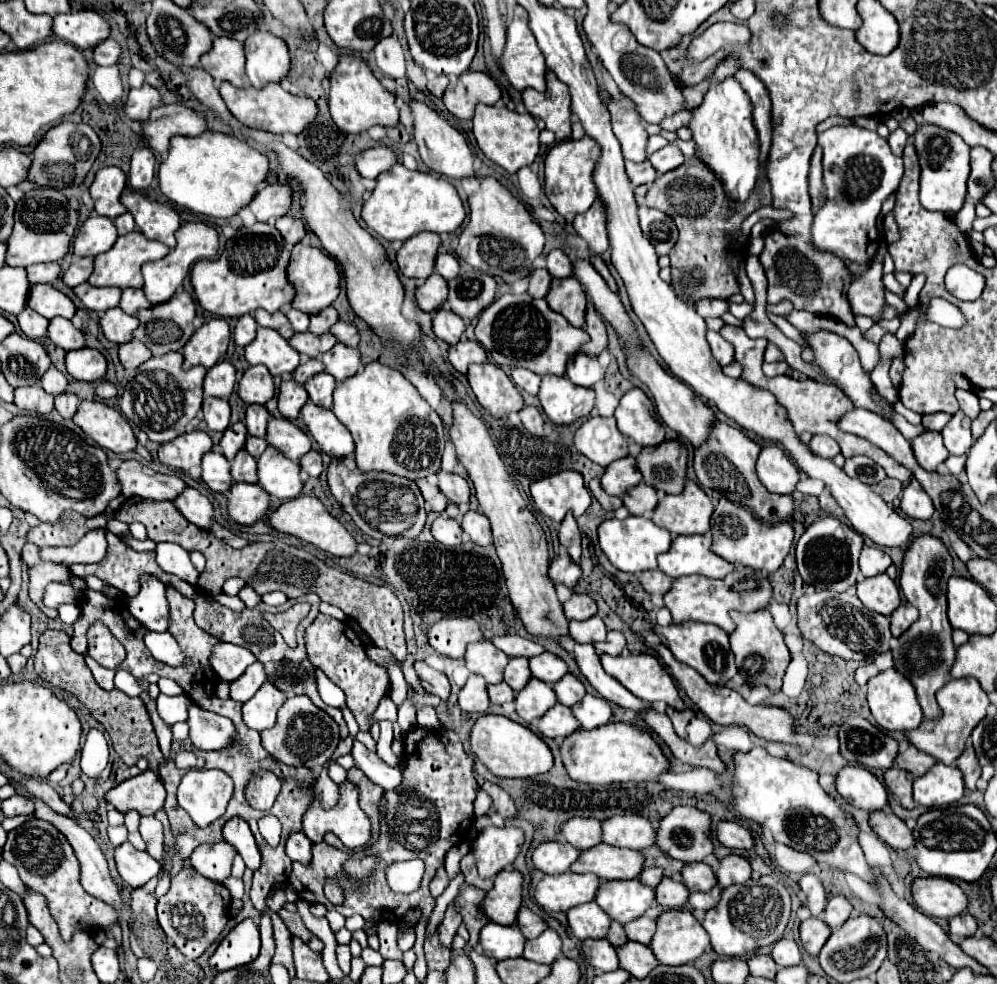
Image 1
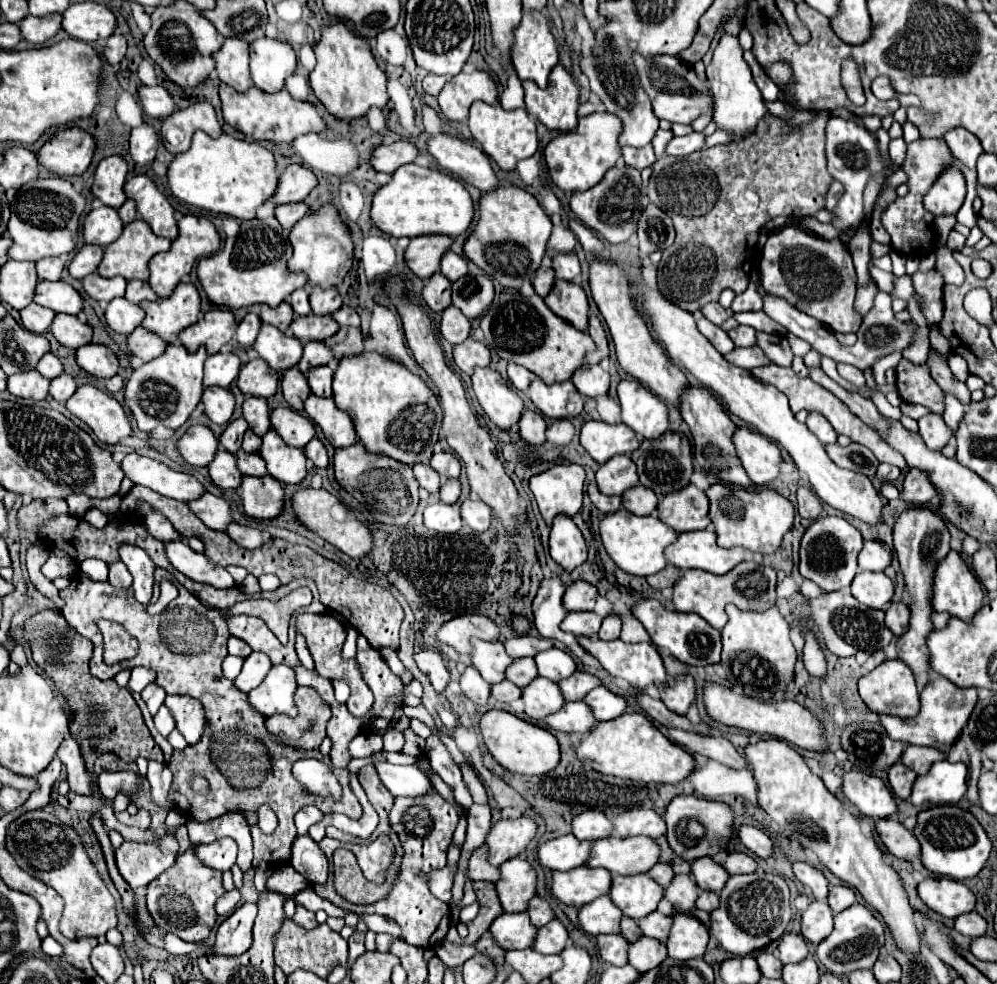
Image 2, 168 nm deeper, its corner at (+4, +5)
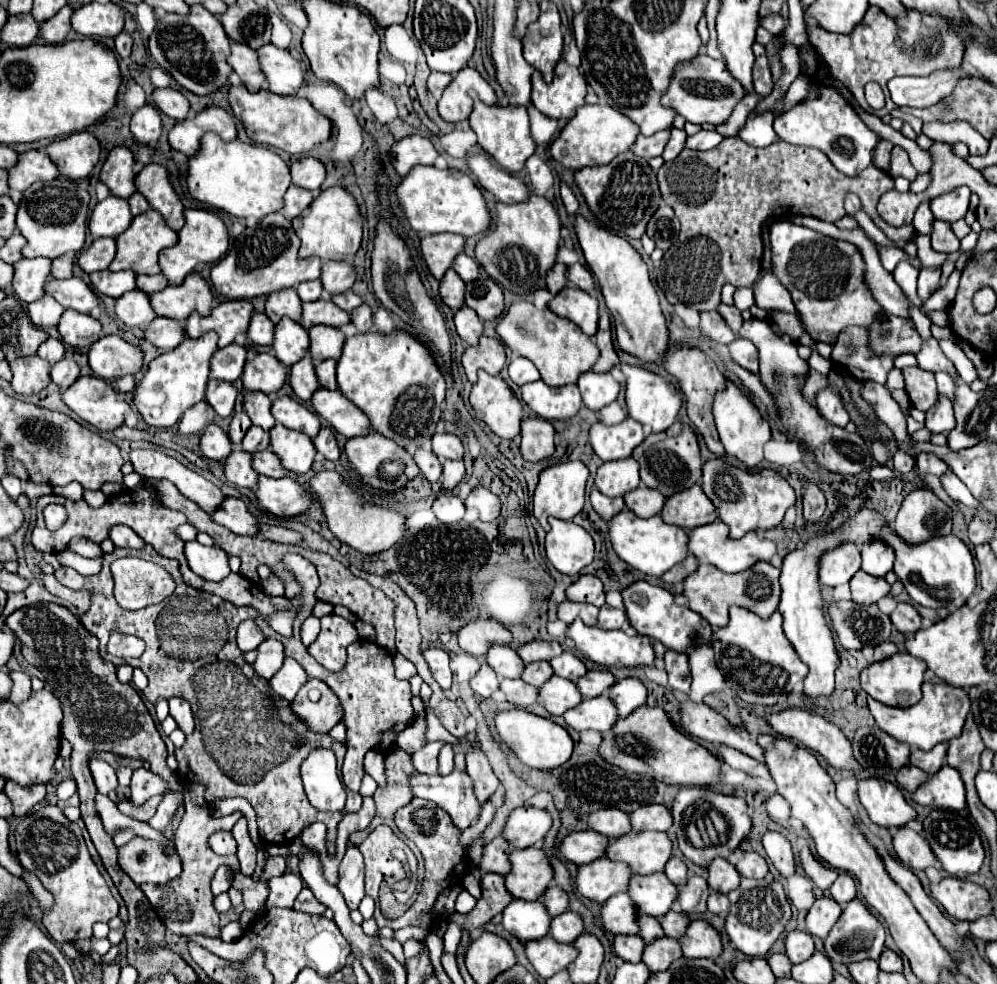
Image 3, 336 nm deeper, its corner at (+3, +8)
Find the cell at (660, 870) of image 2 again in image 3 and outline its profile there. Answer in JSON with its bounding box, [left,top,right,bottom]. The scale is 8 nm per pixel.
[665,858,687,886]

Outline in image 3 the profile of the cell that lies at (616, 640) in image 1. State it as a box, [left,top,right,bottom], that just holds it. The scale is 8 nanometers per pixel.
[599,606,627,630]

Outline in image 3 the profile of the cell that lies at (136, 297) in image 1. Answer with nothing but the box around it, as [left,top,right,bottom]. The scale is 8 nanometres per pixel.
[137,274,167,294]

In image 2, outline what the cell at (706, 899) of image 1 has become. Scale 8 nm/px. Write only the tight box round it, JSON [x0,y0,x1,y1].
[696,891,718,911]

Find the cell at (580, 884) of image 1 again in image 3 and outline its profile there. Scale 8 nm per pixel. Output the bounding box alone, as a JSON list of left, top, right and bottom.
[577,858,631,902]

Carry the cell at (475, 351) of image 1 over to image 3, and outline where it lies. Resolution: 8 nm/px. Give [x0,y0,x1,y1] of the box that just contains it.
[461,336,505,384]

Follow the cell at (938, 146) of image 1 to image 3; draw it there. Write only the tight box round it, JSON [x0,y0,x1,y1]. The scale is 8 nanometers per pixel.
[931,186,971,222]

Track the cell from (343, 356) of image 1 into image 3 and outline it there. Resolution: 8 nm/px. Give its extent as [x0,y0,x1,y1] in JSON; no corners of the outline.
[351,304,373,332]

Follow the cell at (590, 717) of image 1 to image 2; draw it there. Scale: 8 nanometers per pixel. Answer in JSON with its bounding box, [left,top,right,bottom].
[584,687,626,721]

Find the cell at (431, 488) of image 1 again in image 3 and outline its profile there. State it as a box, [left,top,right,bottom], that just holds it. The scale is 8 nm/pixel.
[415,446,441,482]

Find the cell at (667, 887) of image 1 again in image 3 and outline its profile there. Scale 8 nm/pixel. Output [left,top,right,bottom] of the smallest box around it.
[679,876,709,914]

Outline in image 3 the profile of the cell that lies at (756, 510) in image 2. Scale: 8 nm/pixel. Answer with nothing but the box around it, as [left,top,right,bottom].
[703,456,795,538]

